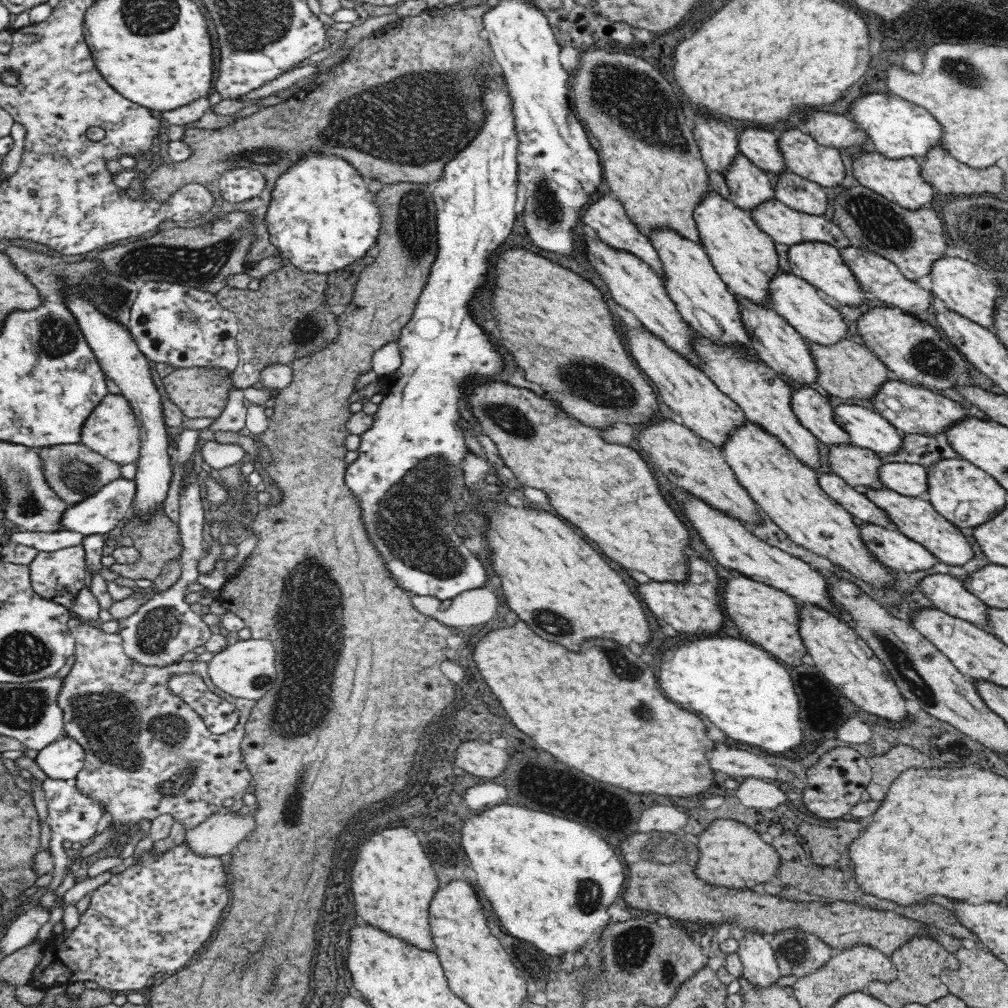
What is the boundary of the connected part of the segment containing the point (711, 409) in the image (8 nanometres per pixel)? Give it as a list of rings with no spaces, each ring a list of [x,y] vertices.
[[[620,321],[621,330],[626,346],[634,360],[638,362],[640,370],[654,382],[661,400],[682,418],[683,425],[692,432],[721,448],[726,439],[731,436],[731,432],[748,421],[744,411],[729,396],[726,396],[726,393],[722,392],[702,370],[688,363],[682,355],[670,349],[658,336],[646,329],[640,330],[636,326],[630,326],[624,321]]]

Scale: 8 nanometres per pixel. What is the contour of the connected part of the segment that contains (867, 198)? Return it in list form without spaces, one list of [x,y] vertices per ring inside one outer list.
[[[862,185],[840,189],[840,194],[832,200],[834,214],[831,222],[842,229],[851,245],[887,258],[904,277],[912,281],[930,275],[934,262],[944,256],[948,247],[948,235],[944,231],[941,214],[930,206],[908,210]]]

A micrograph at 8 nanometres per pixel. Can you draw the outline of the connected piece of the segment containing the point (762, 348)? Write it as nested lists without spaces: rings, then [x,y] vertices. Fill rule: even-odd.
[[[735,295],[735,299],[739,304],[743,327],[750,334],[752,345],[754,345],[752,349],[759,354],[759,358],[777,373],[780,372],[790,376],[790,378],[802,384],[815,385],[818,371],[816,370],[816,363],[810,354],[810,349],[806,345],[807,340],[772,307],[752,303],[752,301],[740,295]]]

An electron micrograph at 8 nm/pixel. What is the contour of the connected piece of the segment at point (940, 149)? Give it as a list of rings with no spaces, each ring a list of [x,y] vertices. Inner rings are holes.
[[[941,144],[933,146],[927,155],[919,160],[922,178],[934,188],[936,193],[945,195],[982,196],[1002,192],[1004,171],[997,165],[988,168],[972,168],[967,164],[958,162]]]

